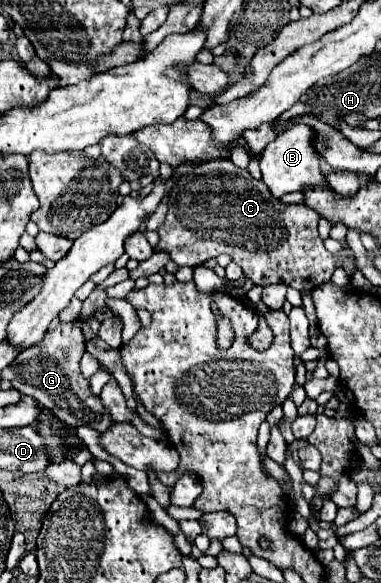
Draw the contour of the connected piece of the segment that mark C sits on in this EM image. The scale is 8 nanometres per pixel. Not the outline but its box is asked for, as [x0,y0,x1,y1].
[158,159,358,291]

